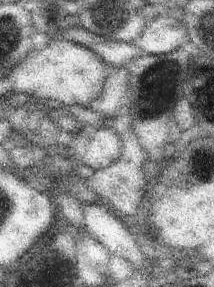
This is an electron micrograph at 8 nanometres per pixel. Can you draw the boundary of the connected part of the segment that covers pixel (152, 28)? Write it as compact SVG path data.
M151 16L143 34L135 40L135 46L147 56L171 54L179 50L185 42L189 42L187 30L183 22L175 20L175 16Z

